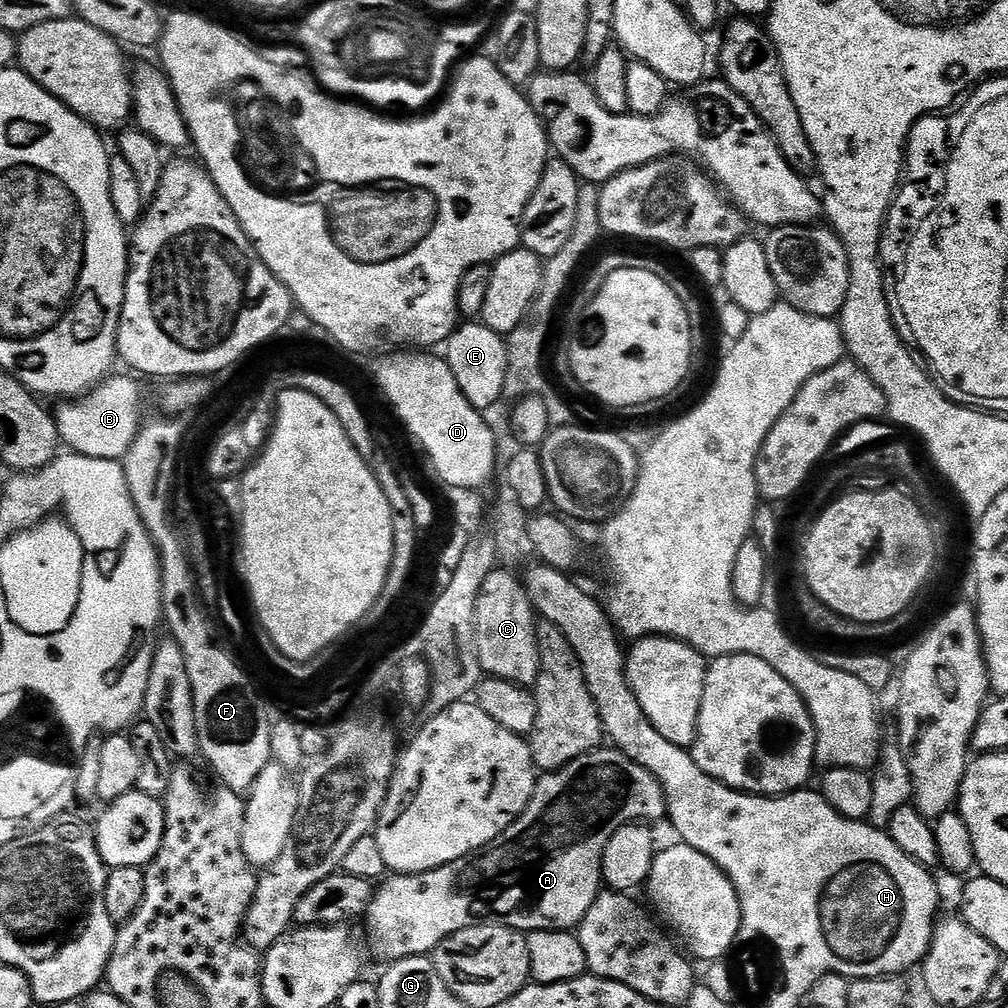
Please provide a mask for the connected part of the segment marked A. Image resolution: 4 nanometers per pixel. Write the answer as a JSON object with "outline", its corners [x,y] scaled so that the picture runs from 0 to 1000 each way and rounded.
{"outline":[[[599,740],[590,746],[582,746],[577,752],[565,756],[560,762],[555,762],[553,766],[539,767],[532,775],[532,783],[522,800],[522,804],[498,828],[490,831],[490,835],[486,835],[482,839],[475,841],[474,844],[454,851],[442,859],[435,859],[430,865],[406,865],[404,867],[386,868],[370,884],[369,894],[366,895],[363,906],[365,921],[369,924],[369,940],[375,947],[382,948],[382,953],[388,954],[390,952],[398,952],[404,948],[425,948],[439,933],[446,931],[446,927],[450,927],[454,923],[462,923],[471,917],[497,917],[498,919],[512,921],[515,925],[521,927],[526,925],[554,925],[557,923],[570,922],[577,915],[581,903],[585,903],[585,899],[597,884],[597,866],[595,860],[597,859],[597,851],[599,850],[599,844],[605,835],[605,831],[612,823],[622,817],[648,815],[647,813],[658,814],[662,805],[663,801],[659,795],[657,780],[653,776],[653,772],[649,768],[645,768],[645,764],[633,760],[633,756],[621,752],[607,740]]]}

